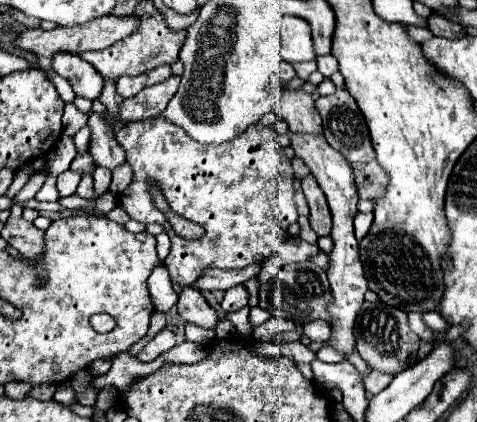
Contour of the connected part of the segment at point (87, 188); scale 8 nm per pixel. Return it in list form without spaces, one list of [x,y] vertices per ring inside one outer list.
[[[83,174],[83,180],[81,180],[81,184],[79,184],[75,194],[85,198],[85,200],[97,200],[99,198],[99,194],[95,194],[95,190],[93,190],[93,180],[91,180],[89,174]]]

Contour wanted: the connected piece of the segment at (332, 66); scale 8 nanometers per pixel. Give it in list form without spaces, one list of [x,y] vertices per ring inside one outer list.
[[[329,54],[329,56],[319,56],[319,58],[317,58],[317,70],[319,70],[325,78],[329,78],[333,72],[339,70],[339,66],[337,66],[337,60]]]

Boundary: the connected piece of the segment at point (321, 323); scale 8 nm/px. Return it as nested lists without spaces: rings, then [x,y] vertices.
[[[313,320],[305,324],[305,334],[313,340],[313,342],[325,342],[331,336],[331,328],[325,320]]]

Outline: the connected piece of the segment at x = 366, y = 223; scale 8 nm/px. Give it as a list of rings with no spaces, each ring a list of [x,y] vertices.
[[[369,212],[369,214],[357,214],[357,216],[355,216],[355,236],[357,236],[359,242],[361,242],[361,240],[365,238],[365,234],[369,232],[371,222],[373,222],[373,214],[371,214],[371,212]]]

